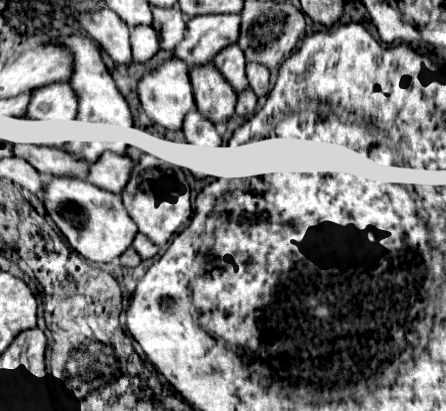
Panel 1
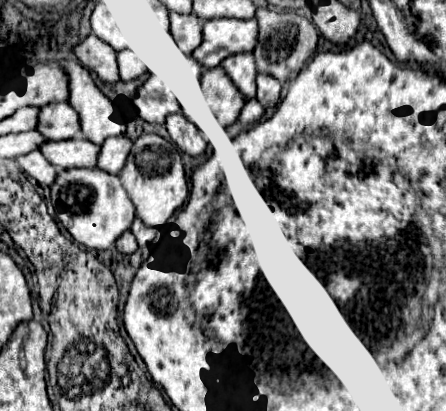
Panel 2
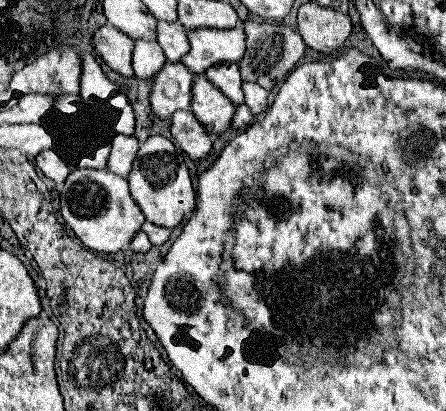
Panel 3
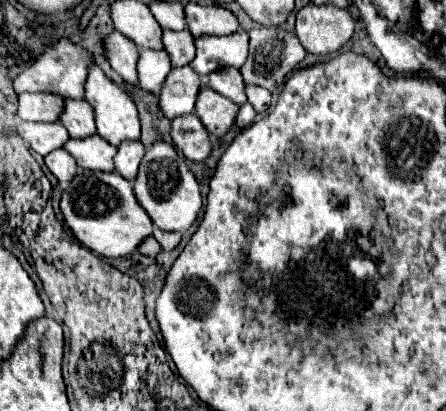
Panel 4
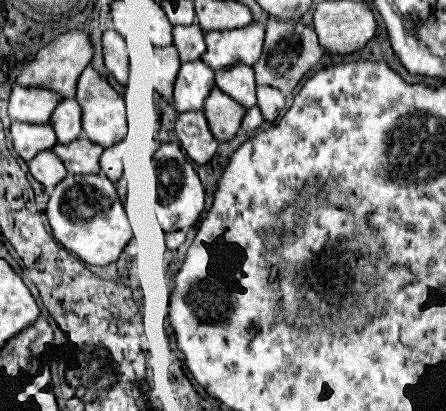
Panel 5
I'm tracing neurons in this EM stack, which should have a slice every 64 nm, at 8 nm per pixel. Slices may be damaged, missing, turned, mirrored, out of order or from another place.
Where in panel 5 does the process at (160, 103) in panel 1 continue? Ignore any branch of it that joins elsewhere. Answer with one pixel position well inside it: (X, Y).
(195, 81)

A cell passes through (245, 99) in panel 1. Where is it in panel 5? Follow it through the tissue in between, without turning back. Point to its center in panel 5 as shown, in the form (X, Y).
(253, 119)

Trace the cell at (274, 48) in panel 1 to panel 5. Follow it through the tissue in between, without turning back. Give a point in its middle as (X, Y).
(291, 51)

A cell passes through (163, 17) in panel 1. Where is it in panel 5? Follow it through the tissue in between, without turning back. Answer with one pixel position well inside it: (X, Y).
(190, 40)

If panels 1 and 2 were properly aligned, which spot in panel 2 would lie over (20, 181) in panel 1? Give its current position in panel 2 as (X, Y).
(27, 170)

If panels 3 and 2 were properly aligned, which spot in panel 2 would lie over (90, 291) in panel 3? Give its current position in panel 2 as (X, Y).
(81, 295)

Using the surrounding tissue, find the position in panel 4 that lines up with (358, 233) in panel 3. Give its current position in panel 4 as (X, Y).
(357, 231)

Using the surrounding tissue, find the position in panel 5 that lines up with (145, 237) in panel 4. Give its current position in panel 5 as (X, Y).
(126, 238)

